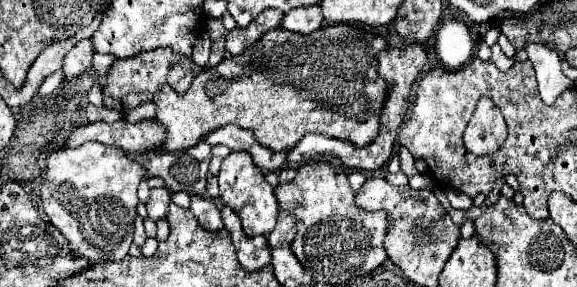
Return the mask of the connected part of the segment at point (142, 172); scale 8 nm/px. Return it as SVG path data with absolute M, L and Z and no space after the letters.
M97 142L83 144L79 148L55 148L47 156L37 176L29 182L19 182L25 190L37 190L37 198L47 214L49 222L67 238L71 252L77 258L85 258L91 264L115 262L127 256L133 242L133 220L137 216L137 188L147 178L147 170L135 160L127 158L123 150L113 146L103 146Z

